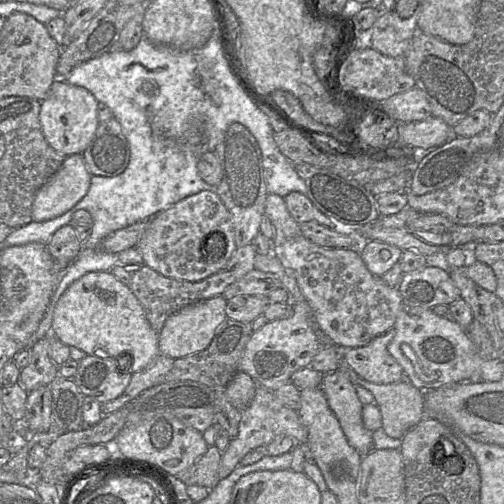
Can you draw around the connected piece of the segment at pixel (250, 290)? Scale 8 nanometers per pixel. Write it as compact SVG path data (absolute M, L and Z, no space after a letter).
M253 269L245 276L229 285L221 294L227 301L243 295L268 296L276 289L284 288L274 274Z

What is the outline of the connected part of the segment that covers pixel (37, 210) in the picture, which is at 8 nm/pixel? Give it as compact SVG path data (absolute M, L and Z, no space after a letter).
M83 154L65 157L60 168L36 193L32 220L52 220L72 209L87 194L91 177Z

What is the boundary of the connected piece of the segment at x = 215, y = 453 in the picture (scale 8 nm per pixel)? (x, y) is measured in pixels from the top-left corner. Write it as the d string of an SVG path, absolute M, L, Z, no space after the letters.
M210 446L191 466L177 474L187 486L198 485L214 488L220 481L219 465L222 453L216 446Z

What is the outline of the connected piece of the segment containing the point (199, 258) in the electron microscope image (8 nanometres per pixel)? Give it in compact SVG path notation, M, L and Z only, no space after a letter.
M205 190L158 213L144 232L136 248L141 252L144 264L163 276L181 281L198 282L224 267L237 246L229 211L216 193Z

